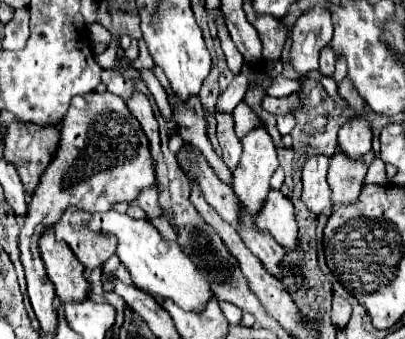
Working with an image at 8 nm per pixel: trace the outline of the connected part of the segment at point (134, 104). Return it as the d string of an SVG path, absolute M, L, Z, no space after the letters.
M134 89L132 97L126 101L130 113L142 123L142 129L146 131L148 139L150 139L150 149L152 149L152 157L154 157L154 163L158 159L158 153L160 153L160 137L158 137L158 121L152 113L152 107L150 107L150 101L144 93L140 93L138 89Z

